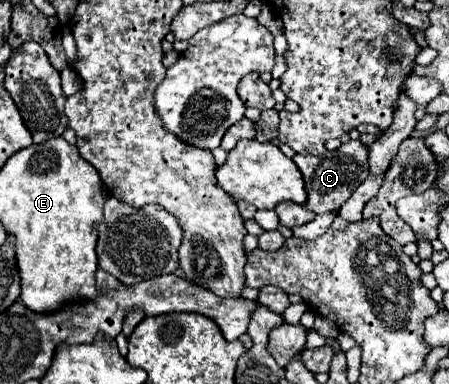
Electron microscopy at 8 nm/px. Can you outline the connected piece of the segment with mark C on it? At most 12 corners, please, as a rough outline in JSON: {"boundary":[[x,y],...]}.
{"boundary":[[360,140],[292,160],[314,214],[338,212],[368,178]]}

